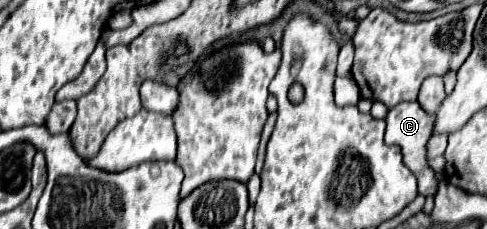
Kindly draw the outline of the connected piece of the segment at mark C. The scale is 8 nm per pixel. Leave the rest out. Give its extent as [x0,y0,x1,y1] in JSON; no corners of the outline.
[385,102,437,196]

